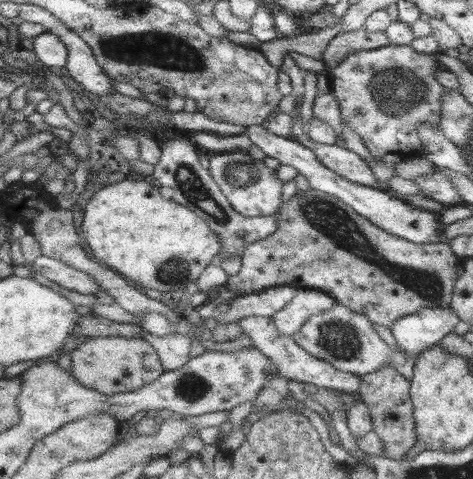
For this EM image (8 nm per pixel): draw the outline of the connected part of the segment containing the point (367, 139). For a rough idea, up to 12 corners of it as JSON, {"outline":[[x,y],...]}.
{"outline":[[388,44],[329,69],[342,124],[374,158],[439,128],[434,55]]}

